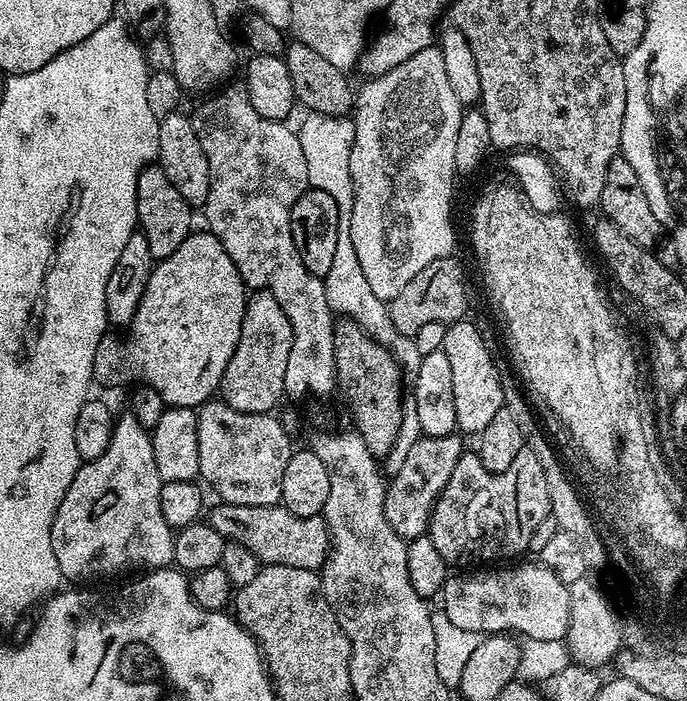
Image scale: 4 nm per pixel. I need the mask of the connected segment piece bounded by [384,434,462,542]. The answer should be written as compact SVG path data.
M421 435L414 446L410 446L410 454L396 472L391 473L384 489L384 514L386 522L404 539L410 541L425 535L428 531L428 517L436 503L440 491L450 480L454 466L462 454L459 435L426 436Z

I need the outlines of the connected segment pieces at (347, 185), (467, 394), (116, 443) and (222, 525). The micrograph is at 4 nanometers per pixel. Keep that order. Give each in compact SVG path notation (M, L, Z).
M308 112L305 117L298 127L298 135L302 142L302 154L306 154L308 183L318 190L326 190L326 194L330 194L338 206L338 246L334 246L334 262L322 278L326 298L333 313L346 312L353 323L363 325L364 316L383 317L386 304L378 298L378 294L374 294L374 290L370 290L370 282L366 282L366 274L362 274L358 254L354 254L354 242L350 242L350 214L354 210L350 150L356 137L356 122L348 116L327 116L317 112Z
M468 318L456 320L445 327L442 350L446 354L446 359L450 361L450 371L454 381L454 414L457 429L461 433L478 434L482 430L486 430L486 426L494 418L494 414L498 414L498 410L505 407L506 400L504 400L504 388L500 385L500 372L496 369L495 362L492 361L492 352L488 349L483 334L469 320Z
M124 414L124 417L117 419L115 423L112 425L112 437L110 438L110 442L106 446L106 450L102 455L98 458L94 458L93 460L89 460L87 462L81 463L80 469L74 474L74 482L70 482L70 490L66 490L66 498L62 498L62 502L58 506L58 510L54 514L54 522L52 523L52 529L50 530L50 546L54 546L54 558L58 558L58 570L60 571L61 577L65 581L68 580L104 580L107 576L116 576L119 572L136 572L132 574L140 574L145 570L155 570L157 568L166 568L172 564L172 555L174 554L174 546L172 545L172 541L174 539L174 529L168 525L166 522L166 518L162 514L162 510L160 509L160 486L161 486L161 478L158 474L158 462L154 462L154 446L152 445L152 437L150 435L149 429L143 428L143 426L136 421L130 414Z
M216 502L206 512L206 523L218 534L222 534L233 544L246 546L260 561L261 565L277 564L278 566L294 566L302 570L316 572L324 567L324 559L328 556L328 528L324 525L323 515L311 516L310 518L298 518L290 514L282 506L271 504L270 506L238 506L237 504L225 504Z

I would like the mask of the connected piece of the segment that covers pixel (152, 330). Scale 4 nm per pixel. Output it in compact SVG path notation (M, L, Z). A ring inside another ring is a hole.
M207 230L193 231L192 235L174 250L165 260L153 267L146 282L142 300L132 321L126 325L128 332L124 340L102 338L94 354L92 375L99 384L132 384L152 388L165 405L174 408L199 409L205 402L213 399L220 387L226 366L238 346L244 317L246 285L240 272L230 262L230 254L218 242L218 238Z

